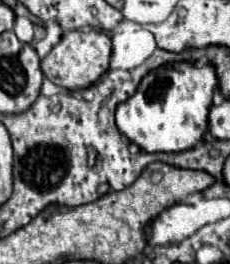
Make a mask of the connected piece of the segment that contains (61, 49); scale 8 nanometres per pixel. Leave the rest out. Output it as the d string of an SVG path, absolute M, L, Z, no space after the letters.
M97 30L65 32L59 44L55 44L53 50L41 60L41 72L45 74L47 80L51 80L59 88L79 90L91 86L107 72L109 58L111 58L111 38L105 32Z

